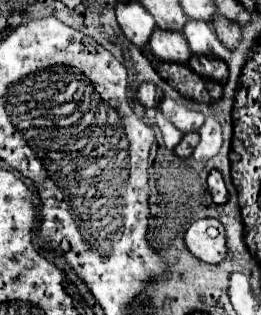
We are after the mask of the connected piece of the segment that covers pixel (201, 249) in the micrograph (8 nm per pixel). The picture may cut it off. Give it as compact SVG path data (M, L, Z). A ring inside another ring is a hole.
M200 219L200 221L196 221L186 231L186 245L198 259L202 259L206 263L222 263L226 259L226 255L228 255L224 227L216 219ZM208 227L218 227L220 235L216 239L208 237L208 233L206 233Z

